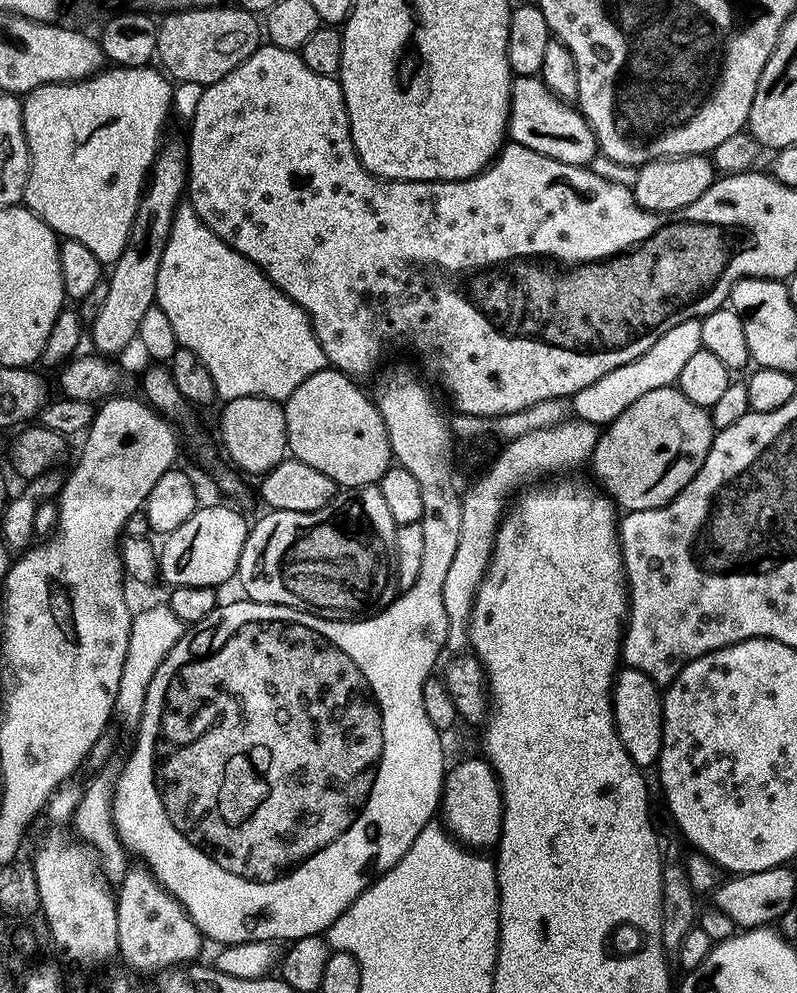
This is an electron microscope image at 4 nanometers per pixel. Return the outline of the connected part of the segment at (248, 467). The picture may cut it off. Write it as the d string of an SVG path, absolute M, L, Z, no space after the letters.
M243 396L227 400L222 406L218 422L220 442L235 469L262 476L287 457L288 432L283 407L277 401L265 396Z

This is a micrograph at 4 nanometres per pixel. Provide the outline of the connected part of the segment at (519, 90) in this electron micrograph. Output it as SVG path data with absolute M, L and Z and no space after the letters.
M539 75L516 76L512 82L512 106L508 114L508 131L511 143L521 144L538 154L546 154L558 162L567 164L579 164L581 166L591 165L592 159L597 159L598 149L596 146L596 136L592 132L592 127L588 125L588 120L580 112L579 107L572 108L567 99L555 96L548 89Z

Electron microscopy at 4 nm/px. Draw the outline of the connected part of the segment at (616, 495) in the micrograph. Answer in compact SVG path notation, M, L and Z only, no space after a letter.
M679 387L655 388L642 394L638 402L630 405L617 420L613 420L599 433L590 463L596 471L597 478L600 479L599 487L617 509L625 513L648 514L669 504L696 477L702 462L706 462L706 454L712 445L713 435L711 415L685 398L680 393Z

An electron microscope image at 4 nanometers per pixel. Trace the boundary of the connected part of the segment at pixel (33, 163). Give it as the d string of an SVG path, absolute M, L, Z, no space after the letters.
M112 66L107 70L97 72L95 76L89 76L86 80L65 82L63 84L43 84L40 88L27 93L26 99L23 101L24 136L28 140L28 158L30 161L28 181L24 187L23 203L39 220L44 220L48 223L57 237L82 242L82 246L86 246L86 250L90 250L90 254L94 254L94 258L98 258L101 265L111 266L115 264L119 256L125 255L126 249L129 247L130 237L133 235L134 225L138 220L136 211L139 208L141 211L142 208L142 200L140 204L140 187L143 184L145 187L146 177L149 175L158 155L158 145L161 143L160 131L163 130L164 119L167 118L168 112L170 113L172 108L173 91L174 88L169 77L159 67L121 68Z

